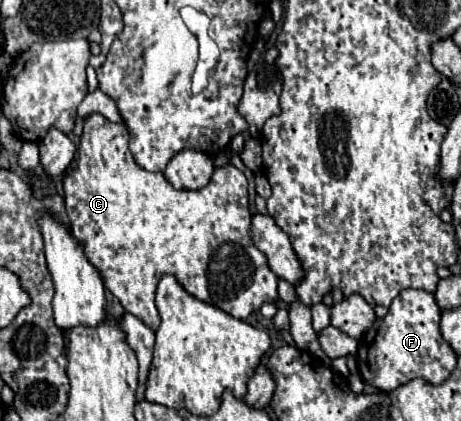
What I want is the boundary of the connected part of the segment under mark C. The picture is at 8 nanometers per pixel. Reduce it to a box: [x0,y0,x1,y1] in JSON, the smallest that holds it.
[64,114,278,330]

